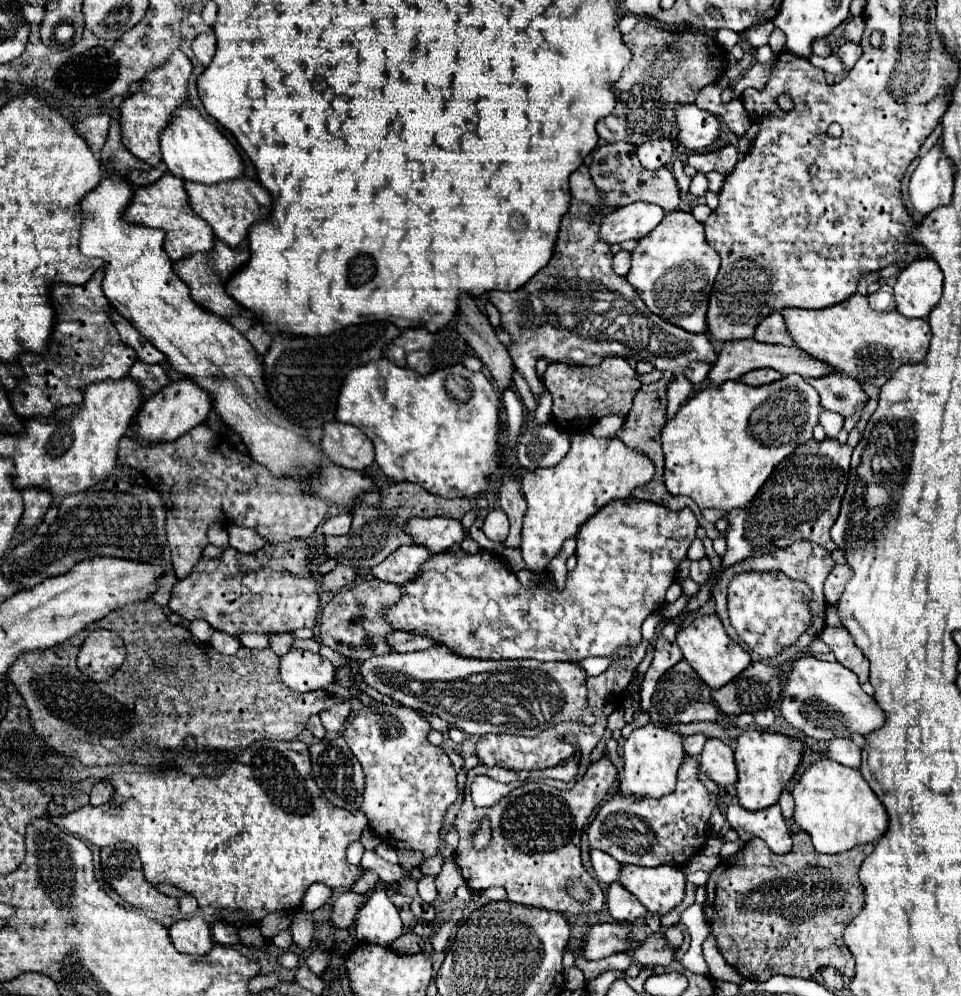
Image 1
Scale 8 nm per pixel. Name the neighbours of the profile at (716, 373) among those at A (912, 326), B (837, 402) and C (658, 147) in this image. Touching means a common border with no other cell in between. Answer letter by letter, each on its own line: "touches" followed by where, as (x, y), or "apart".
A: touches (815, 358)
B: touches (822, 376)
C: apart

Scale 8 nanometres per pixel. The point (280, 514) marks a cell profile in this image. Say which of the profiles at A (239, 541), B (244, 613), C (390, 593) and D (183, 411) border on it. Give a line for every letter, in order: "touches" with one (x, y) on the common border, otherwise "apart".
A: touches (254, 530)
B: touches (288, 541)
C: apart
D: touches (165, 441)

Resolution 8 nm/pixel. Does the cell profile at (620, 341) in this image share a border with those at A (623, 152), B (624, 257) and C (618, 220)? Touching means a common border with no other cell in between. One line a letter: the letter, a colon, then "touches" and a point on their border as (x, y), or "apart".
A: touches (599, 190)
B: touches (614, 270)
C: touches (600, 225)

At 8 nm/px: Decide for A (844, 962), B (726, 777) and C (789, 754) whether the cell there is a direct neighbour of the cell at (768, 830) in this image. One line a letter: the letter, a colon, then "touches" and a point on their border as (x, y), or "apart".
A: touches (768, 846)
B: apart
C: touches (753, 810)

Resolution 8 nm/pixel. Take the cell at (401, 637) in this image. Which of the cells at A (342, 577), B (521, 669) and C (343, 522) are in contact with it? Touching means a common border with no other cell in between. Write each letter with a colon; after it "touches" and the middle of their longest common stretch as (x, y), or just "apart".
A: apart
B: touches (413, 651)
C: apart

